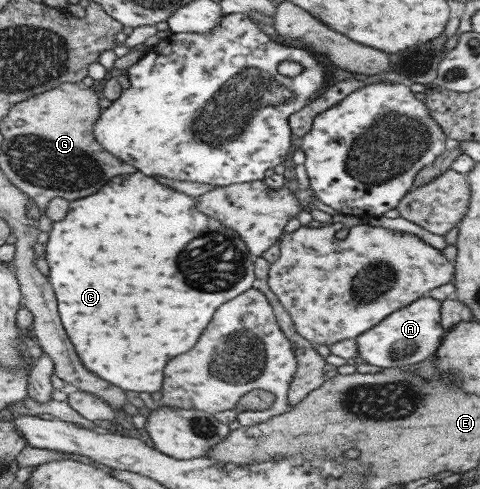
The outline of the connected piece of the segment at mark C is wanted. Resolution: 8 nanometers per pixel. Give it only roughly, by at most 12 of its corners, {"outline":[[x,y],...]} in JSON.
{"outline":[[139,171],[45,248],[95,375],[151,394],[251,288],[245,242]]}

